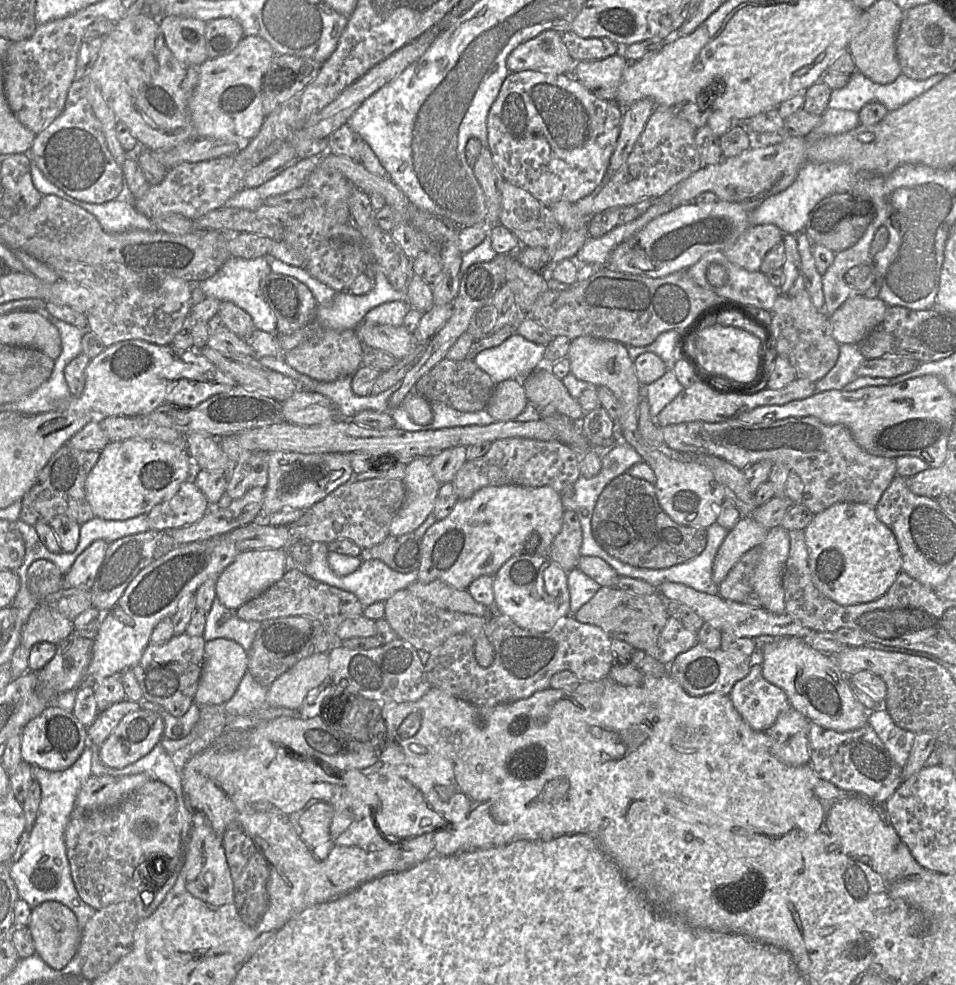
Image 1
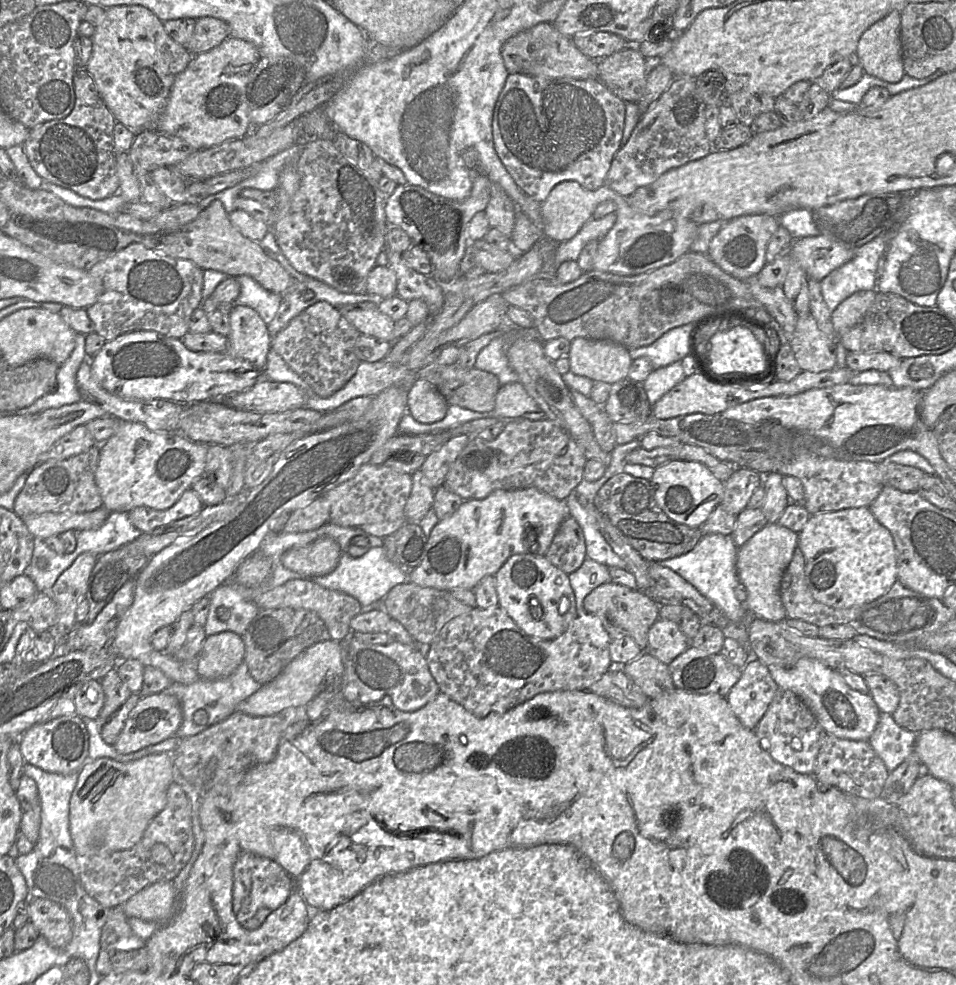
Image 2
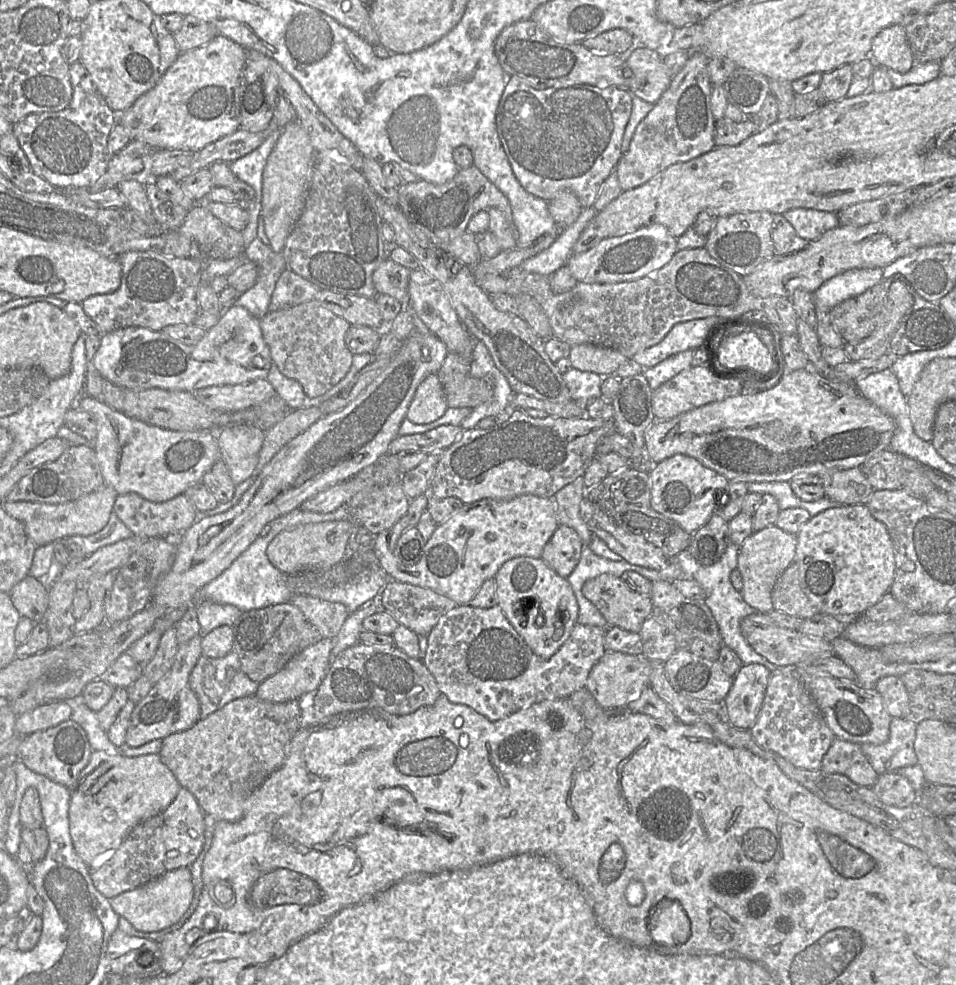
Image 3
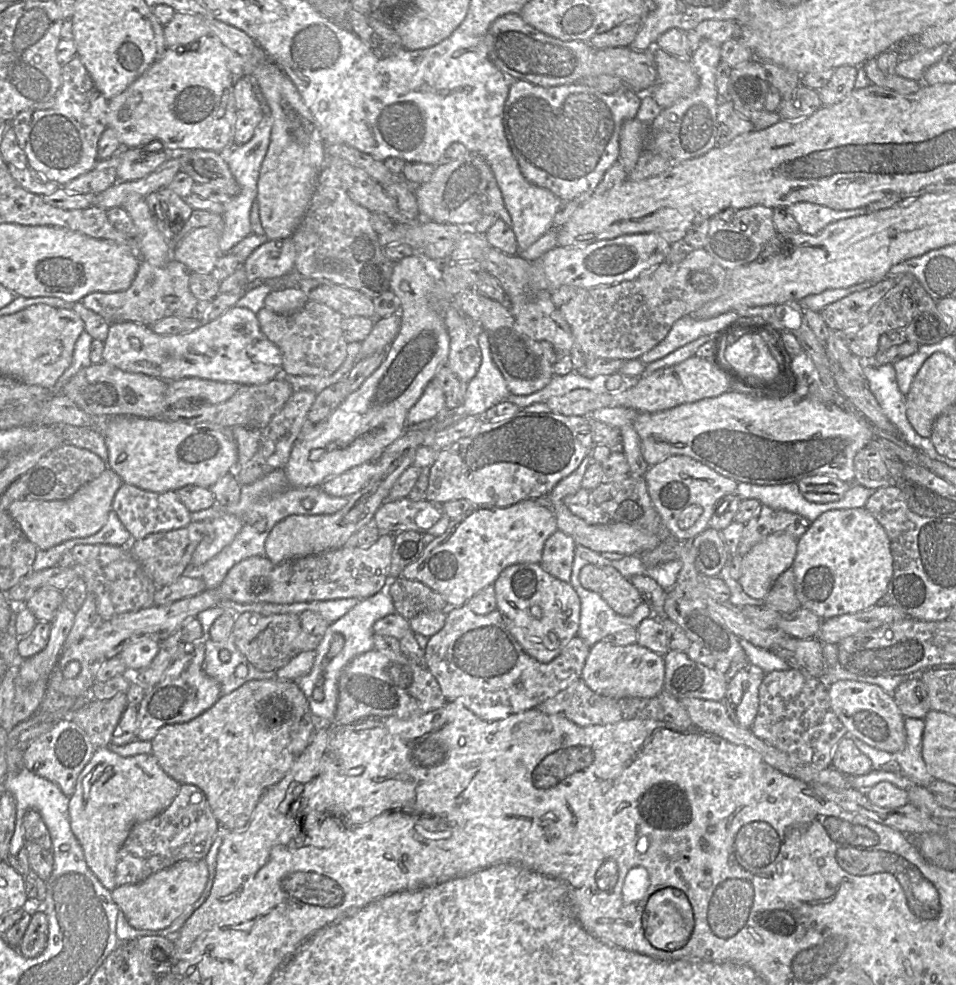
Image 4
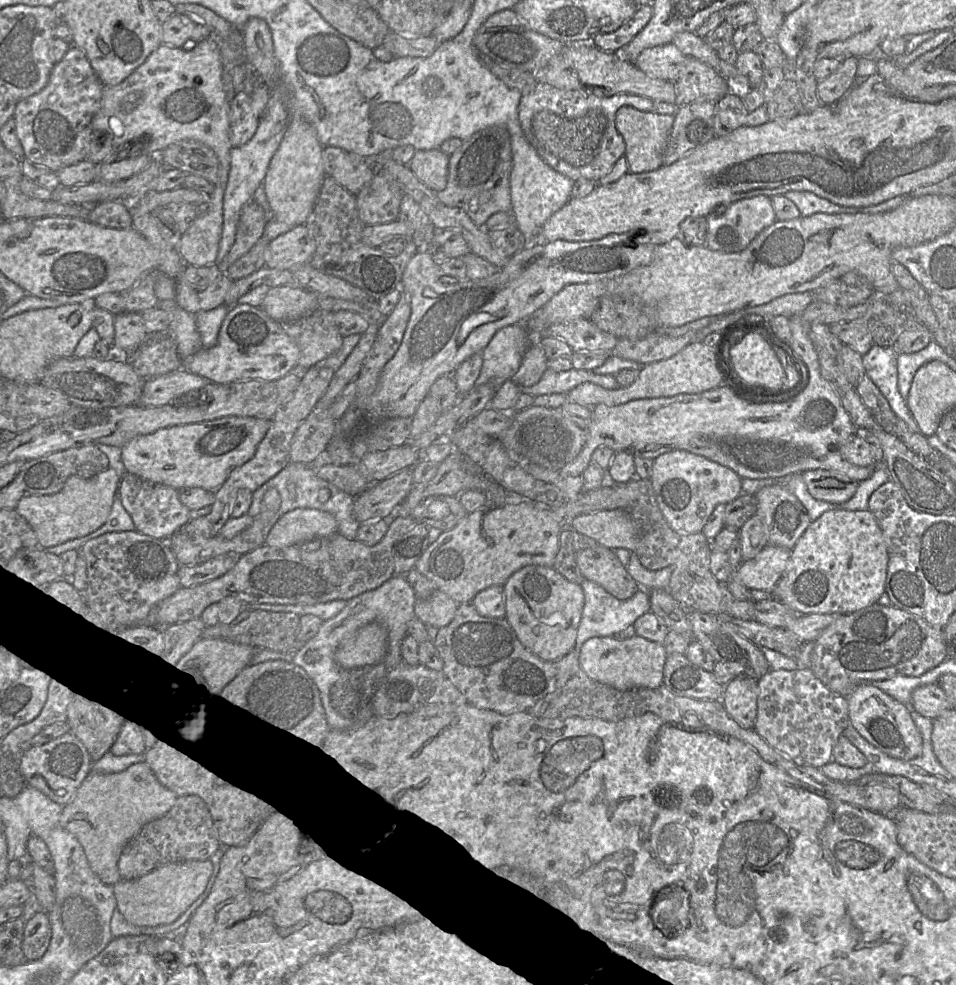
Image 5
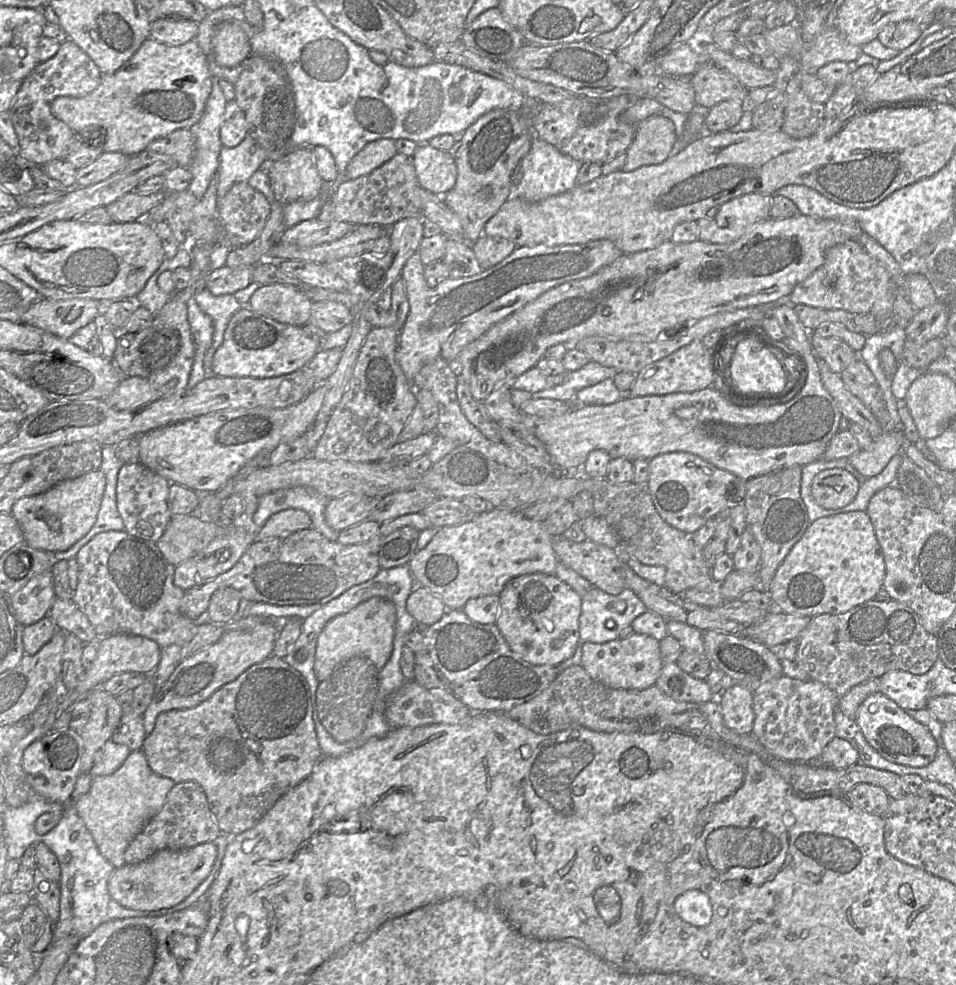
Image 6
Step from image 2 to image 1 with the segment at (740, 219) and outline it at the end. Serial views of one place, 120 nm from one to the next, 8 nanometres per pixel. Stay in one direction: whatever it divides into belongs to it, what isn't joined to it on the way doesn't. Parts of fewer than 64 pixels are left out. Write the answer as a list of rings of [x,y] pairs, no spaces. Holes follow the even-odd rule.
[[[773,224],[750,225],[725,251],[730,262],[747,271],[759,271],[767,252],[781,242],[784,233]]]

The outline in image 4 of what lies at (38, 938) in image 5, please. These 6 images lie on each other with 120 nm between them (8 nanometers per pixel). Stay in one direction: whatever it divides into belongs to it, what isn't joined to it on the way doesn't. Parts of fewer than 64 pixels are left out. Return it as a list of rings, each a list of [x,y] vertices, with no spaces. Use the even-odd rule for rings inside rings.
[[[34,909],[30,923],[18,945],[18,951],[27,958],[40,955],[48,941],[48,918],[42,909]]]

